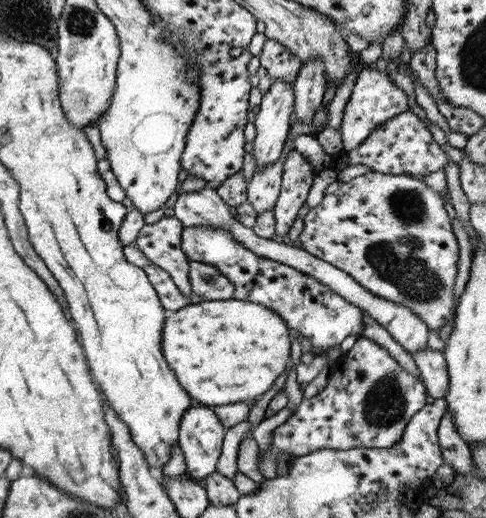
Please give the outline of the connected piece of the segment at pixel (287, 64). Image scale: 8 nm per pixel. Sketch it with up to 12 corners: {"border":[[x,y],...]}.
{"border":[[267,39],[258,59],[271,80],[291,84],[302,65],[289,49]]}

